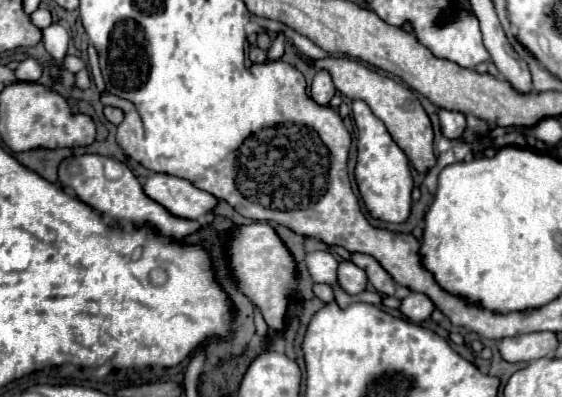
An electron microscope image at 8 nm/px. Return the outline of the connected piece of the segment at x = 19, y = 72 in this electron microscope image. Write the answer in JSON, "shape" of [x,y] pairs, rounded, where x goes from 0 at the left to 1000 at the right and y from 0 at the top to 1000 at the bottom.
{"shape":[[[50,144],[50,149],[43,149],[43,154],[36,159],[36,174],[28,174],[28,194],[32,194],[32,204],[39,204],[39,209],[60,209],[60,204],[71,199],[75,174],[78,174],[78,169],[75,169],[75,159],[71,159],[68,149]]]}

